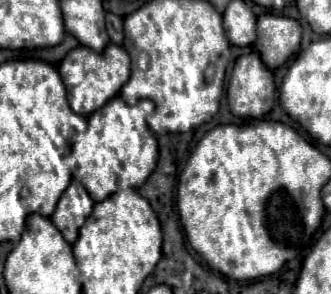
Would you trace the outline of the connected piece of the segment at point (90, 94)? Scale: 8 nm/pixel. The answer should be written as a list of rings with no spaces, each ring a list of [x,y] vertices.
[[[108,45],[104,53],[96,53],[88,47],[72,49],[58,67],[60,77],[68,91],[68,103],[74,113],[88,117],[92,111],[100,109],[106,101],[116,97],[124,83],[130,79],[130,57],[118,45]]]

